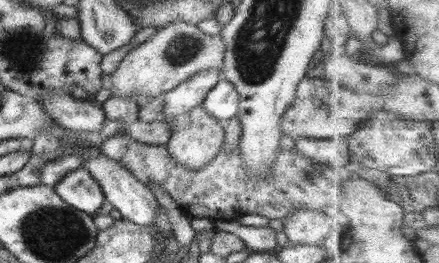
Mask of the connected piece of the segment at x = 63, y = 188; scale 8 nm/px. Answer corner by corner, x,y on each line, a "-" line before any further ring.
83,167
65,174
64,178
53,186
53,189
66,204
92,217
105,199
96,179

